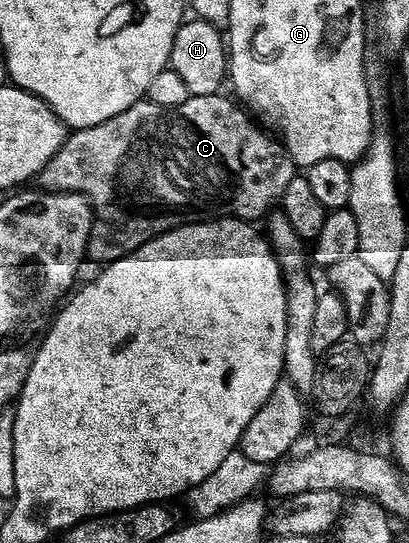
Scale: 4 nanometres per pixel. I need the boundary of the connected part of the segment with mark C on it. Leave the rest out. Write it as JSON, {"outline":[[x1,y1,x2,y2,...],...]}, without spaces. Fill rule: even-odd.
{"outline":[[225,94,189,96,187,102,174,108,157,108,148,102,138,102,123,110,123,114,107,118,107,122,78,128,66,135,63,146,59,146,35,180,46,192,78,192,87,197,93,208,87,249,90,261,98,260,101,266,109,264,182,224,214,218,257,222,280,201,283,190,287,190,287,182,291,182,295,174,294,162,280,139,258,126,240,103,230,100]]}

